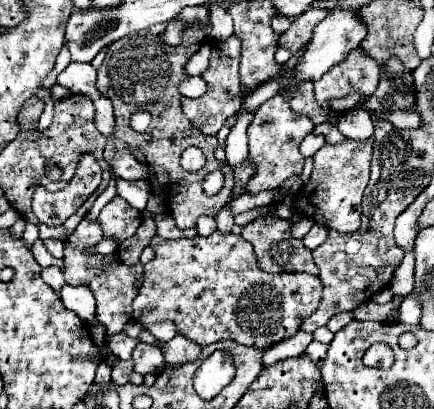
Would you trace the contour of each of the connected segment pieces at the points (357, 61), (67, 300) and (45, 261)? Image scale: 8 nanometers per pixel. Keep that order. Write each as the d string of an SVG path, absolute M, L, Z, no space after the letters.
M352 52L346 62L332 68L322 80L314 82L314 92L322 108L330 108L330 98L348 96L348 92L362 92L364 96L373 94L379 84L380 66L360 54Z
M64 286L60 290L60 298L64 306L72 312L76 312L84 322L92 322L96 316L96 304L94 296L88 286Z
M38 239L31 247L34 259L42 268L46 268L50 265L55 265L60 269L64 269L64 262L62 259L53 257L49 251L45 248L42 240Z

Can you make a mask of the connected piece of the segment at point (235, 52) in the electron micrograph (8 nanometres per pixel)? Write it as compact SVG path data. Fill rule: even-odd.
M236 36L226 38L224 42L216 42L210 54L210 66L206 68L206 72L202 74L204 82L208 84L208 90L204 96L196 98L196 100L182 100L182 110L188 116L188 120L192 122L194 128L198 128L202 134L216 134L226 118L238 114L238 110L242 108L242 90L238 84L238 64L240 64L240 52L242 52L242 42Z

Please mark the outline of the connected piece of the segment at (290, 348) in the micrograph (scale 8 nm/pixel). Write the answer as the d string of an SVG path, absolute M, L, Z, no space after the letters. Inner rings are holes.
M300 330L294 338L290 340L282 340L282 344L274 344L274 348L268 348L262 356L262 364L264 366L270 366L278 360L284 360L284 358L294 358L294 356L300 356L304 354L306 346L312 342L312 334L310 332L304 332Z

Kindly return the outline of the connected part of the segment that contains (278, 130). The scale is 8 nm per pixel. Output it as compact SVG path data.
M274 96L268 102L264 102L248 128L248 146L250 156L254 164L258 164L258 172L250 180L250 188L246 188L250 194L258 194L264 190L278 188L284 180L290 176L298 176L304 168L304 158L298 150L300 142L314 130L314 122L308 116L296 114L290 104L284 100L284 96Z

